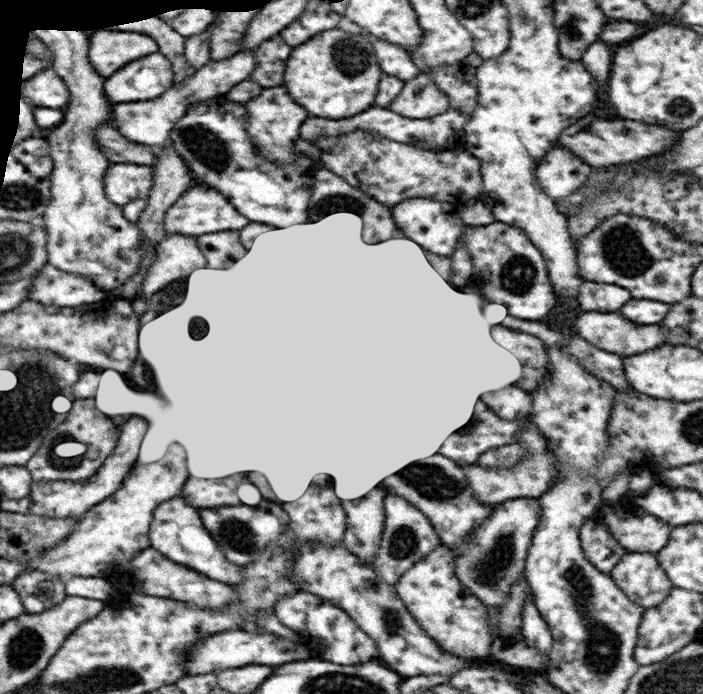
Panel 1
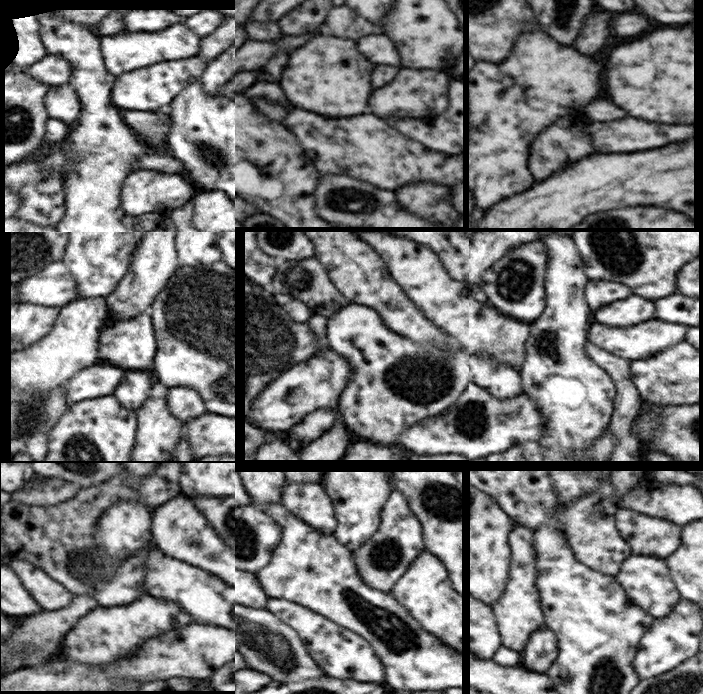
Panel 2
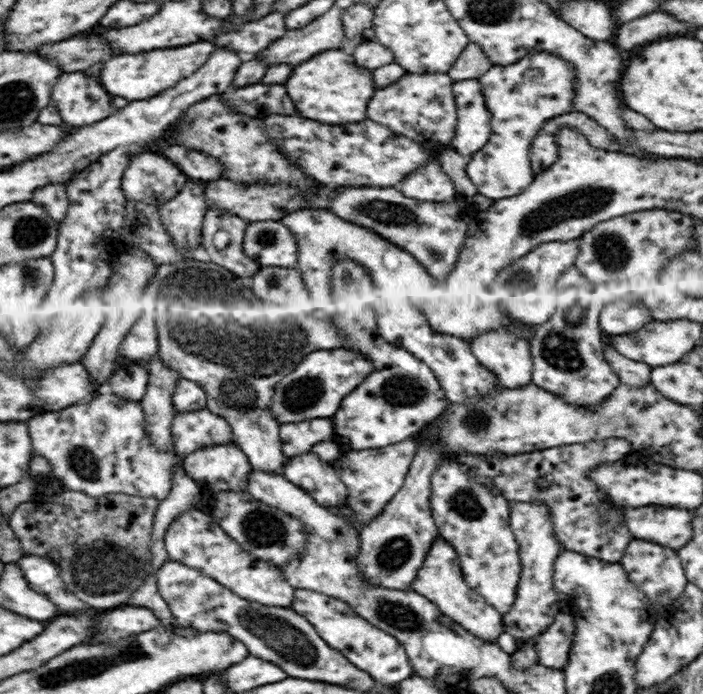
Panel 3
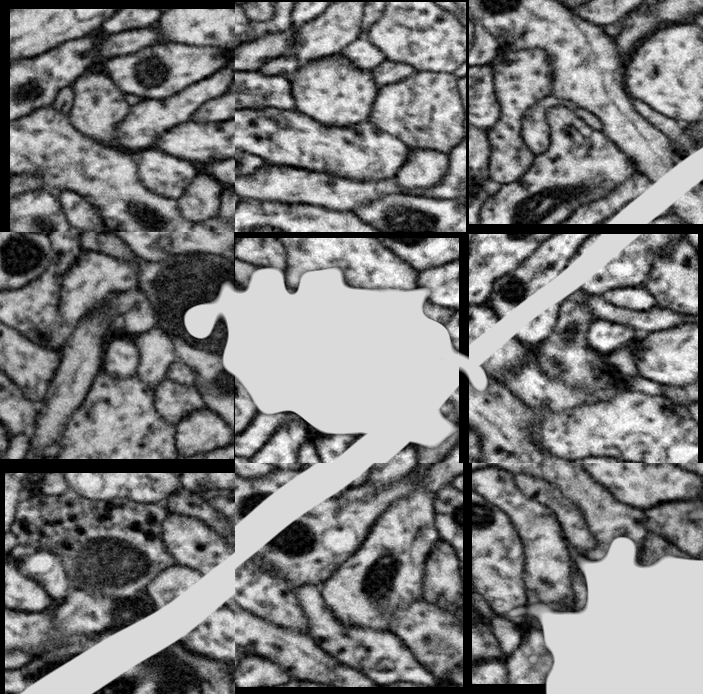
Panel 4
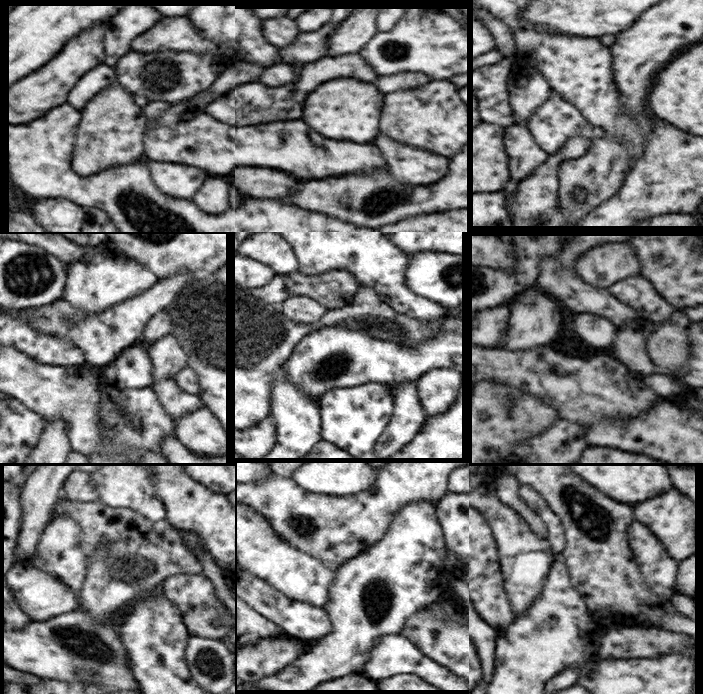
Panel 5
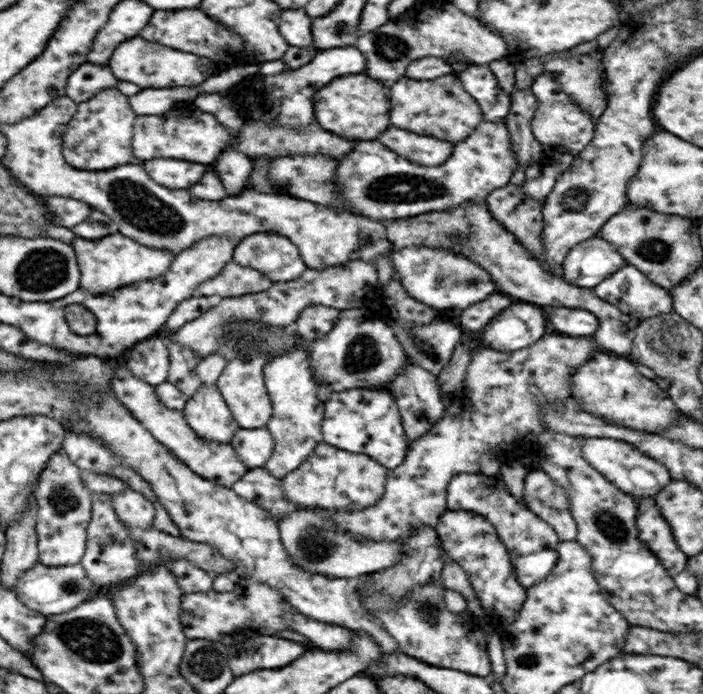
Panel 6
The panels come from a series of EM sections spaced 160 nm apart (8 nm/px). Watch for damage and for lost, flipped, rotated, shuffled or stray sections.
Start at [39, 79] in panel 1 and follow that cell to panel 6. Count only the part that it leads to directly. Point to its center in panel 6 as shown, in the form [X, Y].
[99, 138]

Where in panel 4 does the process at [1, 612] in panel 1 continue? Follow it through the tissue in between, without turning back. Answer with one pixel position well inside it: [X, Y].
[11, 589]

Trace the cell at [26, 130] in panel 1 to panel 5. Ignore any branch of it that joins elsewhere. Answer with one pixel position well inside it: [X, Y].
[27, 101]

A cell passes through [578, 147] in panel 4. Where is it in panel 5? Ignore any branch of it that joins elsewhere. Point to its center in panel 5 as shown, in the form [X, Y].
[452, 280]

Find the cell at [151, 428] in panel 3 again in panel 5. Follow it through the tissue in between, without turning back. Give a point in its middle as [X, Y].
[168, 358]

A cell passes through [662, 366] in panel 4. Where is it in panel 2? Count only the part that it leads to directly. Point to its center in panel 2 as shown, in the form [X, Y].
[634, 342]

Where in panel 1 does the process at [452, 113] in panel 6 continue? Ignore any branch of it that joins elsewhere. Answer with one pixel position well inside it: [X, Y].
[421, 98]

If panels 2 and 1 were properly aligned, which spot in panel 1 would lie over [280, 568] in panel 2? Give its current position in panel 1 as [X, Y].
[287, 559]

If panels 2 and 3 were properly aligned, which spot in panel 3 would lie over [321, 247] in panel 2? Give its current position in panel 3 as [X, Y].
[306, 250]

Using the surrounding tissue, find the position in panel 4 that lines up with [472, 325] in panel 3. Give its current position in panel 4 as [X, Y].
[452, 325]

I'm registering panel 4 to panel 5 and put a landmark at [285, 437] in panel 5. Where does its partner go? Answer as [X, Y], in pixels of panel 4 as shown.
[272, 435]

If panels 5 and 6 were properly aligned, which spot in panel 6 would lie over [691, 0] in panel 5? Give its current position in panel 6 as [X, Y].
[687, 5]

